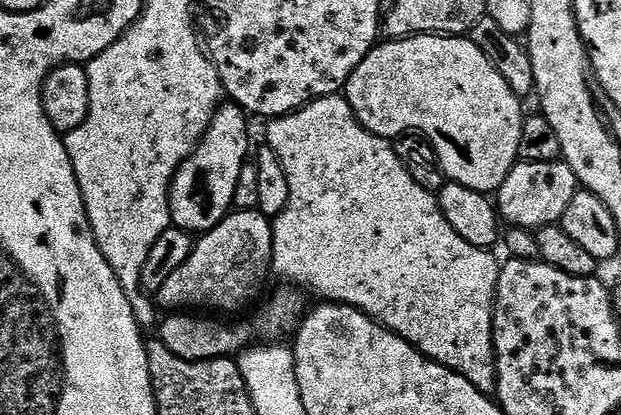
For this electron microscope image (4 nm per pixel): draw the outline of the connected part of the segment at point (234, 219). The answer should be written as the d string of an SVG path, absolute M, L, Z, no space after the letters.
M233 210L224 220L218 224L214 229L203 232L195 240L190 257L186 257L186 261L182 261L182 266L179 269L174 269L174 273L170 273L170 277L166 277L166 285L162 285L162 289L155 292L154 299L157 299L164 307L169 307L167 310L172 313L184 313L189 309L200 309L196 307L209 307L209 312L224 313L220 311L240 311L247 305L251 299L256 299L260 295L260 290L264 287L264 282L267 281L268 275L270 279L270 272L272 271L272 224L273 220L269 216L262 214L260 210L255 211L238 211Z

